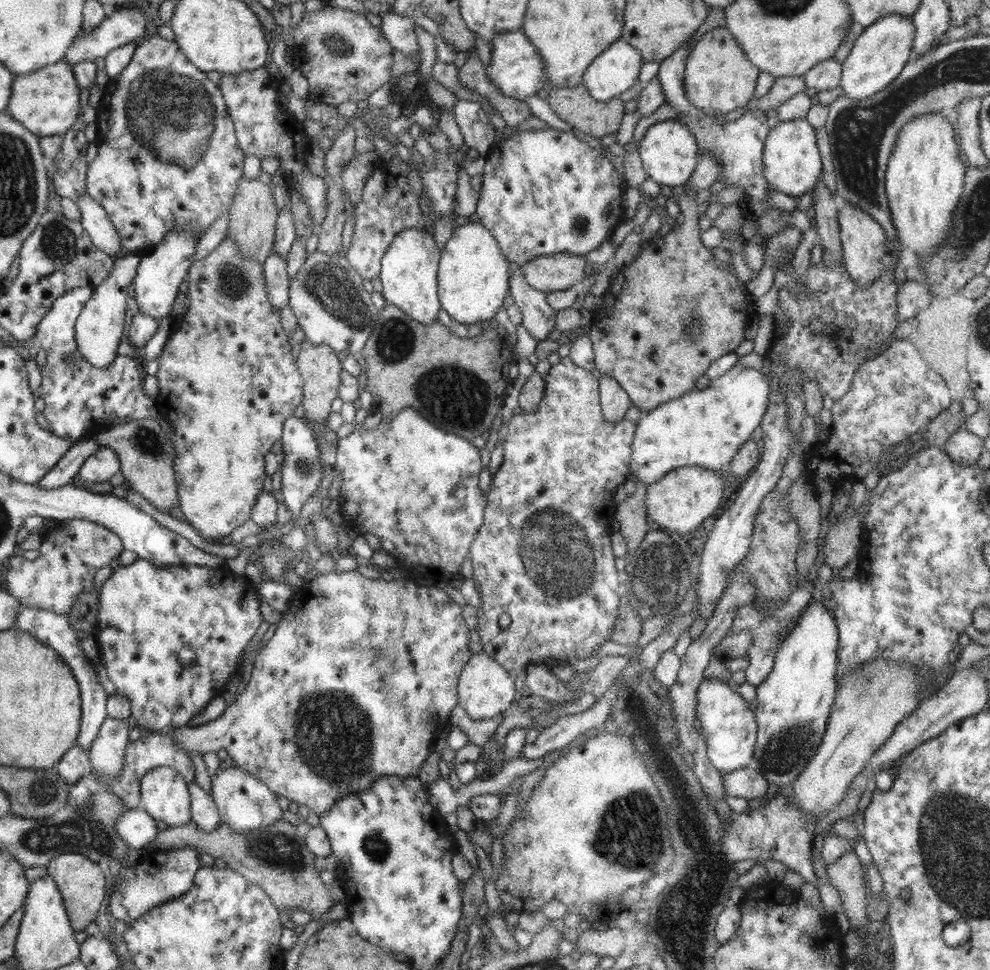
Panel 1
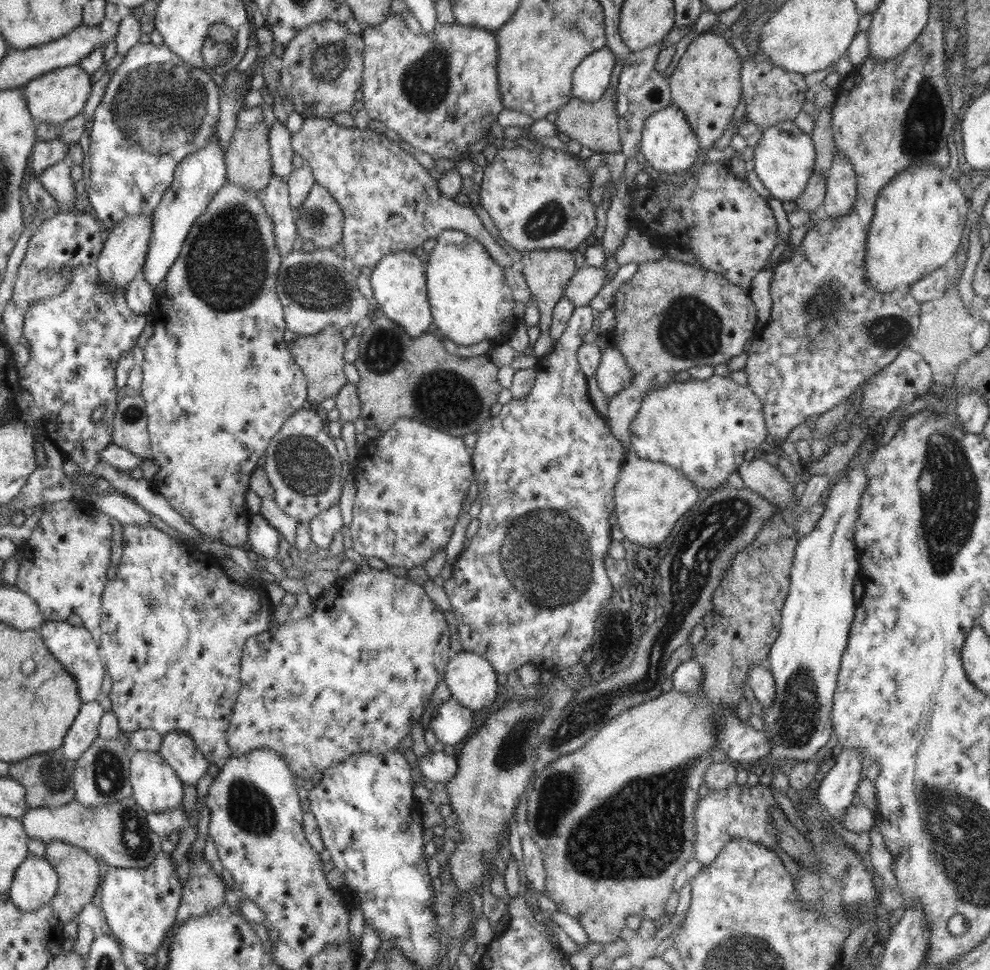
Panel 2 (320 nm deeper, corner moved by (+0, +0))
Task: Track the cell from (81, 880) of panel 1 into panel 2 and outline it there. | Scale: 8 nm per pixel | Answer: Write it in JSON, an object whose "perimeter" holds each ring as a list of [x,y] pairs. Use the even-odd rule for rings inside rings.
{"perimeter":[[[51,840],[46,844],[45,852],[45,859],[52,865],[59,878],[56,894],[49,903],[52,905],[54,916],[64,924],[75,920],[82,908],[92,902],[92,897],[100,884],[100,862],[87,850],[61,840]]]}

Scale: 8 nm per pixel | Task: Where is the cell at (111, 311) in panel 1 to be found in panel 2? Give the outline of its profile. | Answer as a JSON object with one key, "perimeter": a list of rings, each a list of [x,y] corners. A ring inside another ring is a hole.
{"perimeter":[[[128,216],[120,220],[114,228],[106,230],[104,246],[100,252],[97,267],[98,280],[113,290],[124,290],[127,284],[138,274],[143,272],[143,266],[148,253],[148,243],[152,232],[152,220],[149,216]]]}

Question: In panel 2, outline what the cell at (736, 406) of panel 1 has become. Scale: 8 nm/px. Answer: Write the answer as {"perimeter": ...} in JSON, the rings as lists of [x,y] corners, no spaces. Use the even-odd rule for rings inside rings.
{"perimeter":[[[712,375],[709,380],[691,378],[685,382],[670,382],[666,386],[648,390],[642,399],[640,410],[630,425],[631,448],[638,458],[668,464],[677,468],[694,486],[704,489],[727,486],[728,477],[737,472],[744,462],[744,452],[753,448],[761,452],[766,448],[766,436],[762,401],[747,385],[740,385],[729,377]]]}

